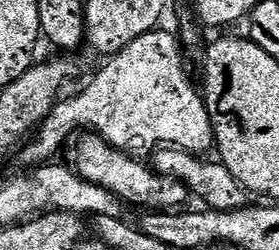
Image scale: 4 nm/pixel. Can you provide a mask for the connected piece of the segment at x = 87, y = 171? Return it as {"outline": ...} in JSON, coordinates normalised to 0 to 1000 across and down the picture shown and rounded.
{"outline":[[[330,524],[308,528],[294,548],[305,552],[262,596],[254,648],[258,672],[290,716],[376,752],[466,824],[509,820],[502,832],[520,844],[634,844],[674,824],[663,816],[685,804],[677,752],[642,732],[642,716],[552,692],[530,656],[502,660],[487,624],[427,608]]]}

